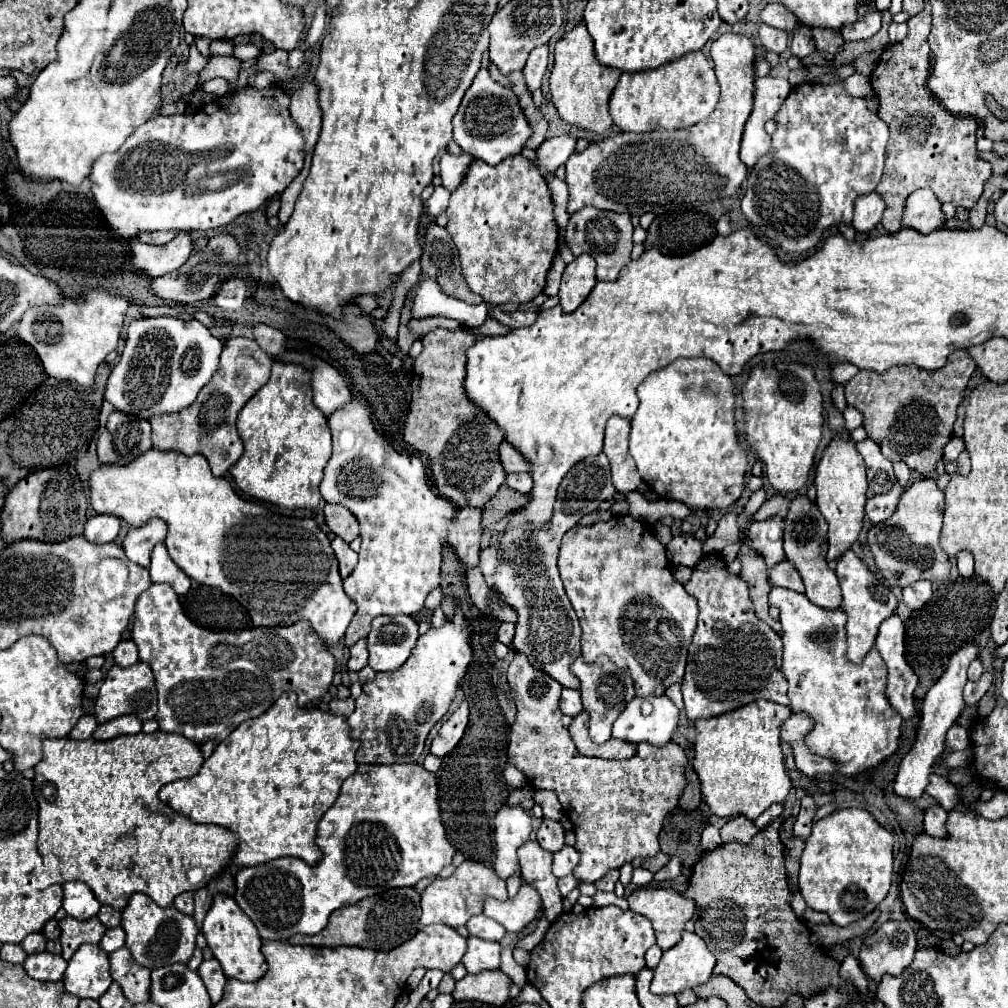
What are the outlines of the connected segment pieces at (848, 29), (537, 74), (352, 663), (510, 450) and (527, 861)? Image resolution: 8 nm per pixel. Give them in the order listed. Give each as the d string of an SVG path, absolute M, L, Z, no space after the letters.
M873 11L873 13L863 15L863 17L861 17L859 21L855 21L855 23L843 25L843 27L841 27L841 35L843 35L843 39L849 43L849 41L871 39L879 29L881 29L881 13L879 13L879 11Z
M541 45L541 47L535 47L527 59L527 65L523 69L525 73L525 81L527 81L527 87L529 91L535 91L541 87L541 81L543 81L543 75L547 71L547 55L549 55L549 47L547 45Z
M361 639L361 641L357 641L357 643L351 647L351 657L349 657L347 667L349 667L351 671L361 671L361 669L367 665L367 657L369 657L369 653L367 653L367 641Z
M503 441L503 445L499 447L499 455L501 455L503 467L505 467L507 473L513 473L513 471L531 471L531 463L515 447L511 447L507 441Z
M527 841L517 851L523 881L535 887L543 899L543 909L549 921L555 921L563 913L561 895L557 889L557 877L551 871L553 853L541 849L537 841Z

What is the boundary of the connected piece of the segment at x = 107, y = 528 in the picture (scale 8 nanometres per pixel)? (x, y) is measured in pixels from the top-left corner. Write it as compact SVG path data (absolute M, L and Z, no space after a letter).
M93 515L85 523L85 537L91 543L109 543L117 537L121 519L115 515Z

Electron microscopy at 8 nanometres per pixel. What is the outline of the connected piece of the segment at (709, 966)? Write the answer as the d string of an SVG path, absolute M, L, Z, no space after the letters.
M685 931L681 941L667 949L659 961L659 965L653 969L653 981L651 981L651 991L655 995L665 995L665 993L679 993L687 987L695 987L705 983L715 967L715 955L707 949L705 941L699 939L697 933Z

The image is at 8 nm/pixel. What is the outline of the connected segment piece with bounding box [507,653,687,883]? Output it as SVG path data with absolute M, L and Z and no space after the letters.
M517 653L509 663L507 681L517 705L517 717L511 725L509 735L509 749L507 749L509 761L519 771L523 771L529 785L533 785L535 789L551 789L557 793L565 815L571 819L575 827L577 835L575 849L579 851L579 865L575 867L575 875L579 877L579 881L595 883L607 871L619 869L621 865L631 863L635 857L653 857L659 851L659 831L663 827L663 819L677 807L679 795L687 783L685 751L677 743L669 741L663 747L643 743L637 747L637 753L633 757L623 761L585 757L577 751L569 731L561 723L563 713L559 709L559 697L563 687L555 679L551 679L543 671L533 669L527 657Z

